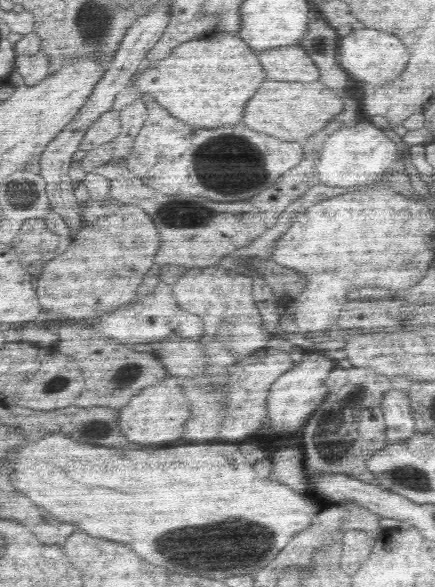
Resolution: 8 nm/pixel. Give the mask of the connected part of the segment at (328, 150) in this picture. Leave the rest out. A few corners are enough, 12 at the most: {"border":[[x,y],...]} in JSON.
{"border":[[360,123],[330,135],[320,183],[374,183],[400,156],[384,129]]}

